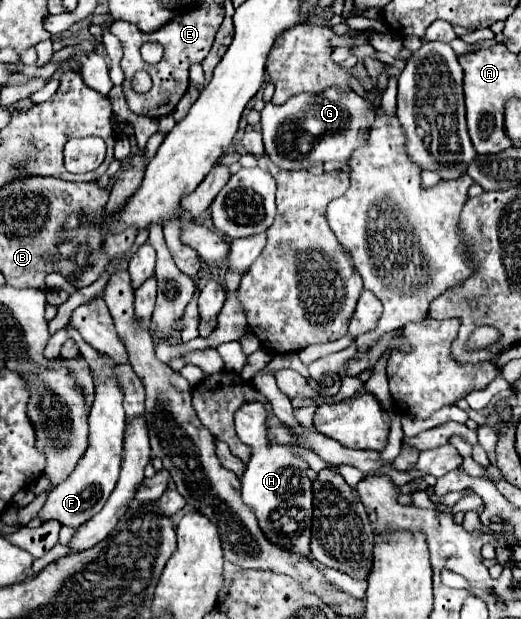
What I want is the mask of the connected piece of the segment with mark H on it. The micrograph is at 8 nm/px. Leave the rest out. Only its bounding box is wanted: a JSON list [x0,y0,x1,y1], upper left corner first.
[235,401,313,555]

